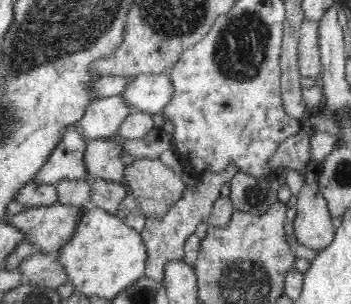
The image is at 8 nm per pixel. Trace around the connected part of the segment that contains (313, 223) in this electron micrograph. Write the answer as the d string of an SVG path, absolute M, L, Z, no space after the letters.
M313 164L307 167L304 185L297 195L297 204L290 212L291 221L288 230L294 235L298 244L318 252L331 243L335 228L332 225L332 216L326 199L315 187L313 168Z

